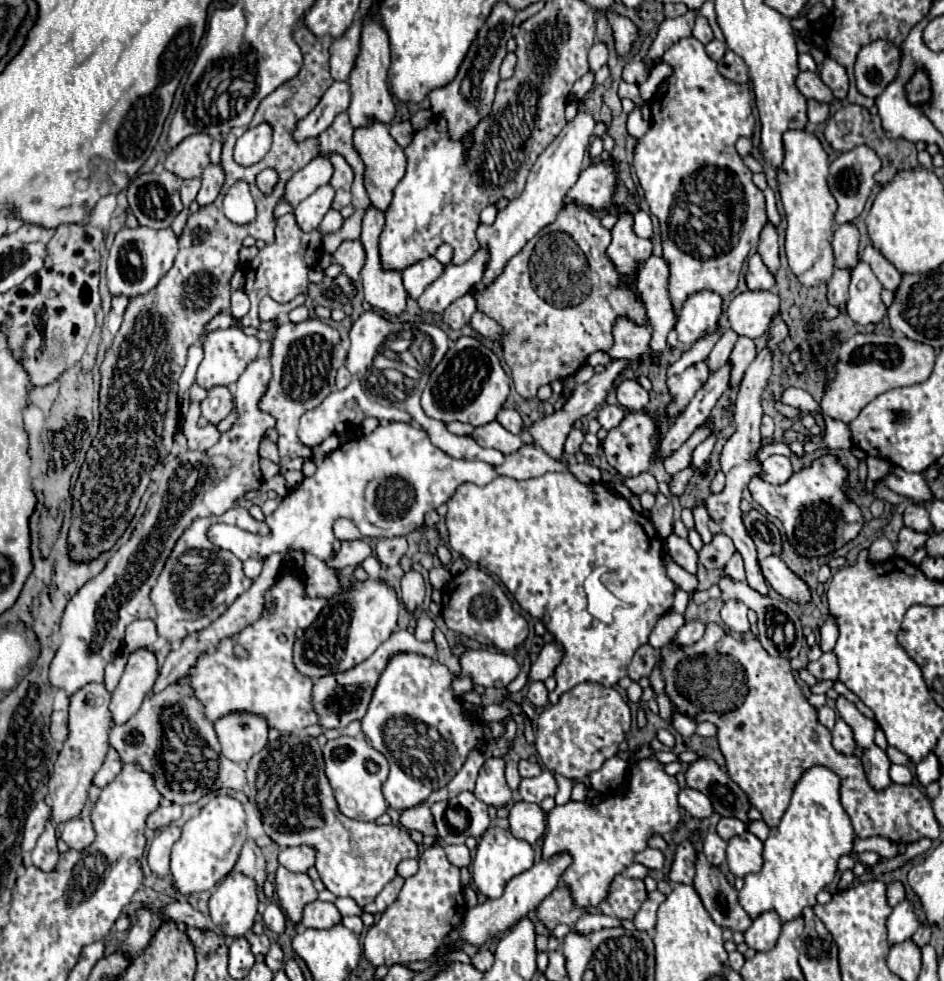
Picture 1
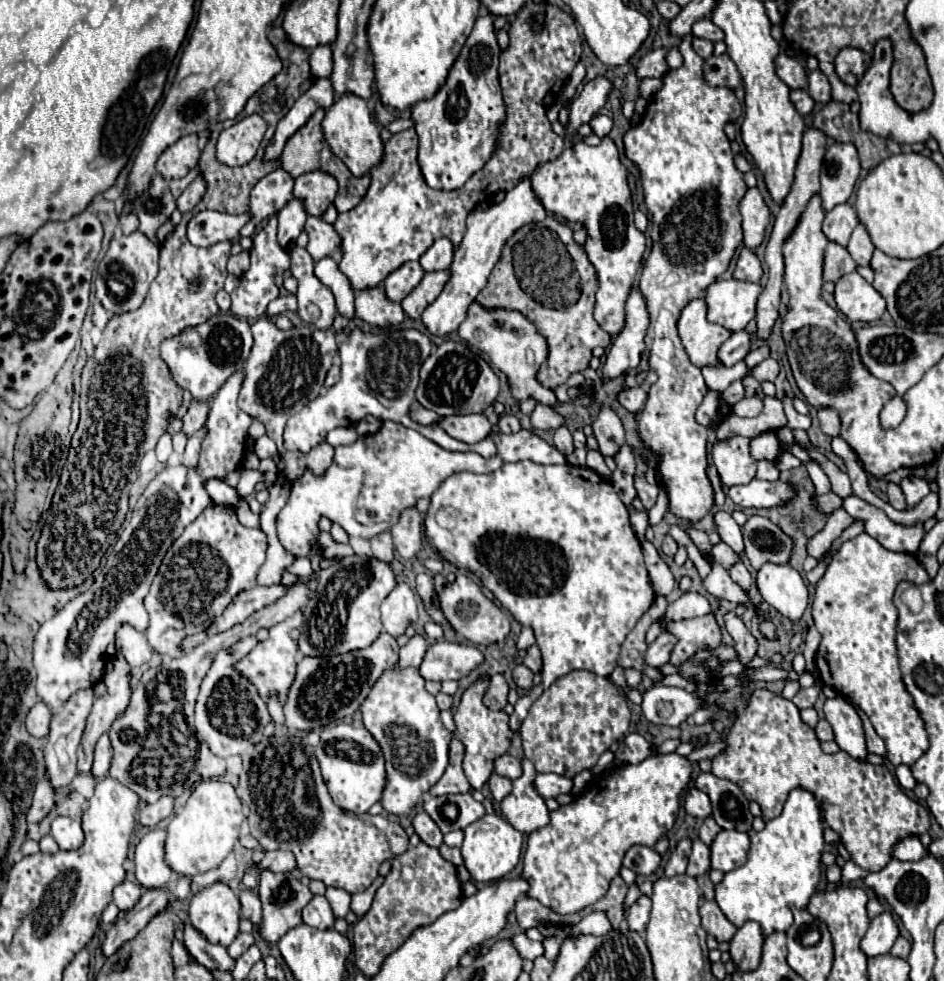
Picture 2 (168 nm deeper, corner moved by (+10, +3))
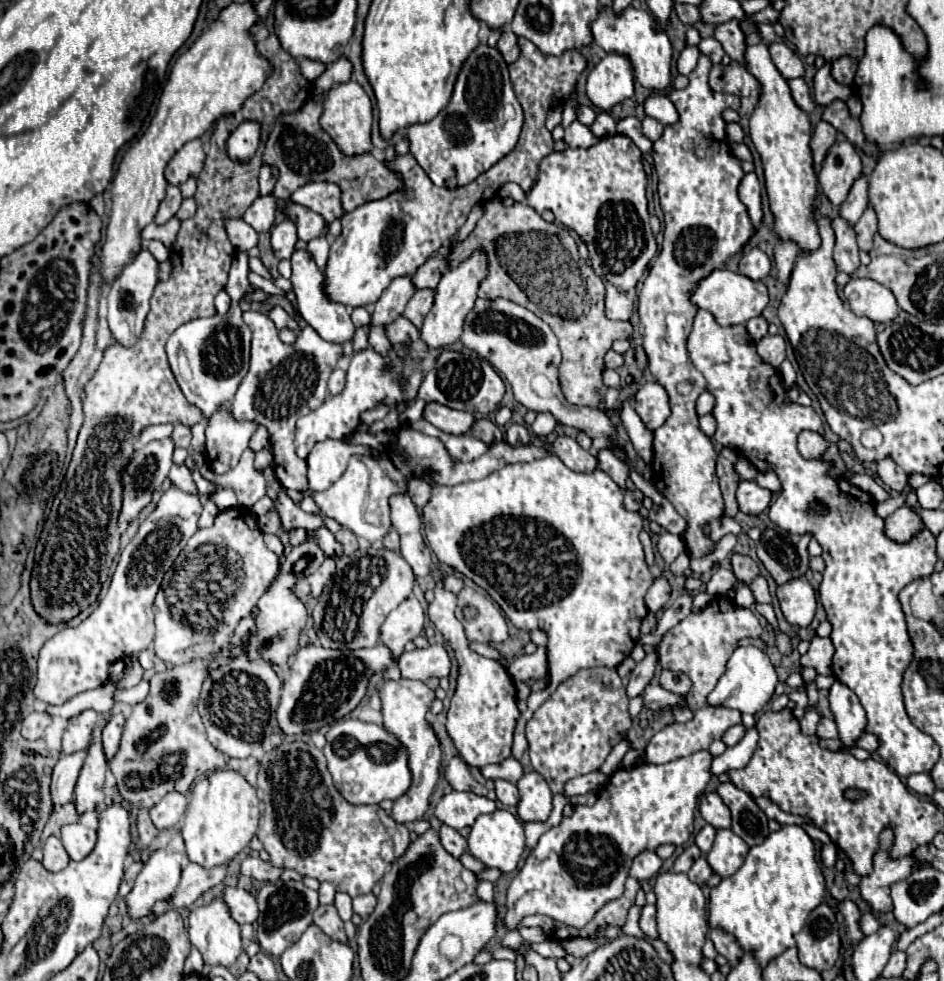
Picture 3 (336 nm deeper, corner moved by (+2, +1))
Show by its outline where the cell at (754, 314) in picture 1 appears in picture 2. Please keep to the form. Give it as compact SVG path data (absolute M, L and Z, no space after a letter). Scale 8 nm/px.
M736 279L716 281L706 291L708 319L728 331L742 331L756 315L756 299L762 293L758 283Z

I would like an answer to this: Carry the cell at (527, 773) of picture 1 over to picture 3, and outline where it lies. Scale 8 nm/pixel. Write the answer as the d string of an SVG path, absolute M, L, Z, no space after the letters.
M508 757L506 761L498 763L498 765L486 765L486 767L480 767L480 773L484 779L506 779L510 783L516 783L520 781L520 777L524 775L522 773L522 765L514 759L514 757Z

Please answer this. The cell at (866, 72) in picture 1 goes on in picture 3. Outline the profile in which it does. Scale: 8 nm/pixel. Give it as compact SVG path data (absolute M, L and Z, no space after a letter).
M840 57L836 61L832 61L832 77L838 81L838 83L844 83L844 85L852 85L854 81L854 73L856 73L856 59L852 57Z

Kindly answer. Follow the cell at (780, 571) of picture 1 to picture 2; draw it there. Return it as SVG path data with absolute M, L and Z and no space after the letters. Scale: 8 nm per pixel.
M766 563L756 575L756 585L768 605L778 609L784 617L798 621L808 605L808 589L800 573L786 565Z

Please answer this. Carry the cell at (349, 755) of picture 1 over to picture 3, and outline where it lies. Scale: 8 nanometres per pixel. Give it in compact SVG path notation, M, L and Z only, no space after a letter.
M358 719L336 721L326 733L324 755L336 789L354 805L370 805L384 799L394 801L402 797L412 783L406 747L376 723L364 723Z

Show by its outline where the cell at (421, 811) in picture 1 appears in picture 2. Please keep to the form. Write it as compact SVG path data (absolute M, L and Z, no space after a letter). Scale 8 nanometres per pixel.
M420 811L420 813L414 815L412 827L416 829L418 837L420 837L426 845L430 845L430 847L440 847L440 843L442 843L442 833L440 833L438 825L436 825L424 811Z

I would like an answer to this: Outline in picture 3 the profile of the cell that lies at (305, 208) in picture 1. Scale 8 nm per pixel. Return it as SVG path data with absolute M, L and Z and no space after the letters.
M284 219L270 229L270 245L276 259L290 259L296 241L298 241L296 225L290 219Z

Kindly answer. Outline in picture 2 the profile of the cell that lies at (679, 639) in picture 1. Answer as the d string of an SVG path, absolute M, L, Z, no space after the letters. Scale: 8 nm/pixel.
M662 631L658 635L658 639L648 645L648 651L646 651L646 665L650 667L660 667L664 663L670 661L670 653L674 651L674 645L678 643L678 639L670 633L670 631Z

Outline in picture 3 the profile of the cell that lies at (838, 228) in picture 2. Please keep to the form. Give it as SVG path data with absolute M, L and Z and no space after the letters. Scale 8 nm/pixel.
M862 173L854 183L846 197L846 201L840 205L840 217L844 217L850 225L854 225L860 215L868 207L868 177Z

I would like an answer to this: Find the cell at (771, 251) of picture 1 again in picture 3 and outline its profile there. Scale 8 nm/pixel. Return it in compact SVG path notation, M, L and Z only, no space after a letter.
M746 173L742 177L738 195L740 195L740 201L748 207L750 219L752 219L754 227L758 229L762 223L762 203L760 203L760 183L756 179L756 173Z

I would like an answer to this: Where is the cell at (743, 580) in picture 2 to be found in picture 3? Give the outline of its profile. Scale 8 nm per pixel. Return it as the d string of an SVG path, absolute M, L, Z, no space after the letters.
M756 577L752 583L750 583L750 589L756 597L756 603L772 603L772 597L770 597L770 591L768 591L768 583L764 577Z

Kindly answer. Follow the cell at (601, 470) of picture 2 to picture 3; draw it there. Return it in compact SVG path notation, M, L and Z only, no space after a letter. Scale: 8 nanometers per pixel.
M600 451L598 461L600 461L598 467L600 467L604 473L608 473L608 475L614 479L614 483L618 483L618 487L620 487L622 493L624 493L624 491L626 491L626 479L628 479L628 473L630 473L628 465L626 465L616 453L612 453L612 451Z

